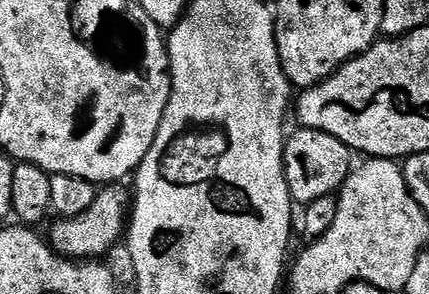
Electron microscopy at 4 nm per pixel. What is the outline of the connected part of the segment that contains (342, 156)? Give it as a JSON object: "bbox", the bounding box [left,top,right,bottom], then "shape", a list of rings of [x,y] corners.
{"bbox":[283,128,353,207],"shape":[[[296,128],[296,133],[286,138],[283,147],[283,162],[285,163],[285,179],[289,183],[292,202],[306,207],[311,201],[322,196],[338,194],[347,182],[347,177],[353,168],[353,150],[328,133],[316,129]]]}

